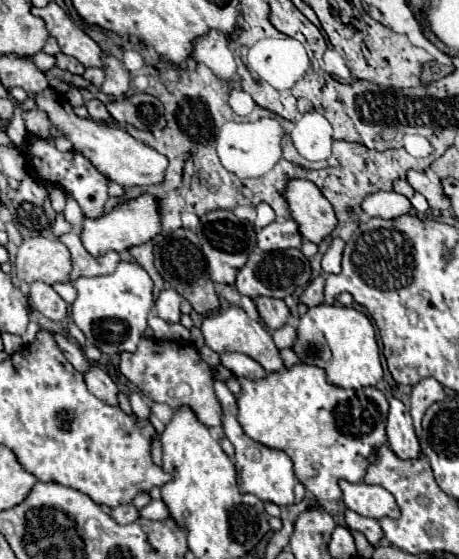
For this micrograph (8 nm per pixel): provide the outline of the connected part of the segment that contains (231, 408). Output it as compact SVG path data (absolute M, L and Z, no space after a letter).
M214 378L214 390L216 390L216 396L218 396L220 406L224 410L222 426L224 426L226 438L236 448L234 464L236 464L240 492L242 494L254 494L262 502L272 502L276 506L290 506L294 502L294 484L296 484L296 476L294 476L294 470L292 470L292 460L284 452L280 452L280 450L272 450L272 448L266 448L262 444L252 442L252 438L248 438L240 430L240 424L236 422L236 398L234 398L234 394L218 378Z

